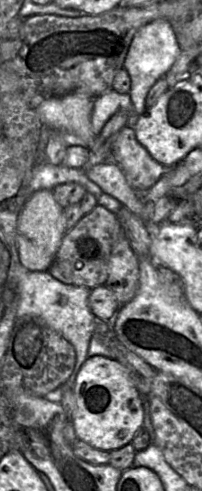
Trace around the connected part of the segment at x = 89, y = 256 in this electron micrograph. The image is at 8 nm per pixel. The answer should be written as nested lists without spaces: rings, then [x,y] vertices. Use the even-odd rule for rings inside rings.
[[[97,205],[65,233],[48,273],[67,285],[89,289],[105,285],[112,247],[121,230],[122,226],[118,216],[103,206]]]

